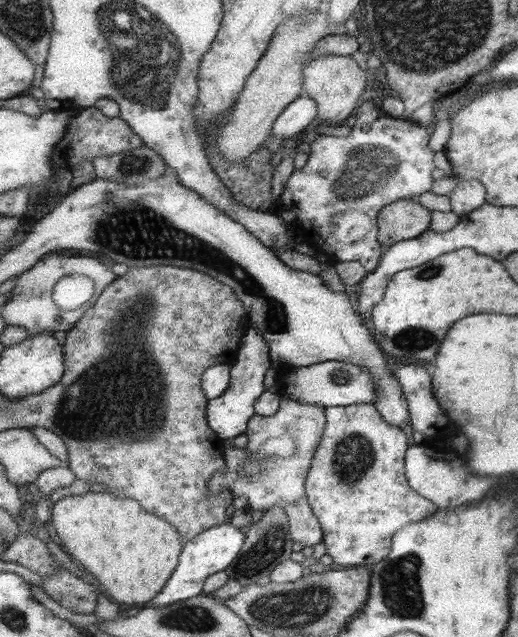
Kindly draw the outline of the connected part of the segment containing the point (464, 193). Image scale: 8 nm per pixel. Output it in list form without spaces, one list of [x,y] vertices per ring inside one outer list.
[[[478,180],[458,181],[448,196],[451,201],[450,211],[463,216],[487,203],[487,188]]]

